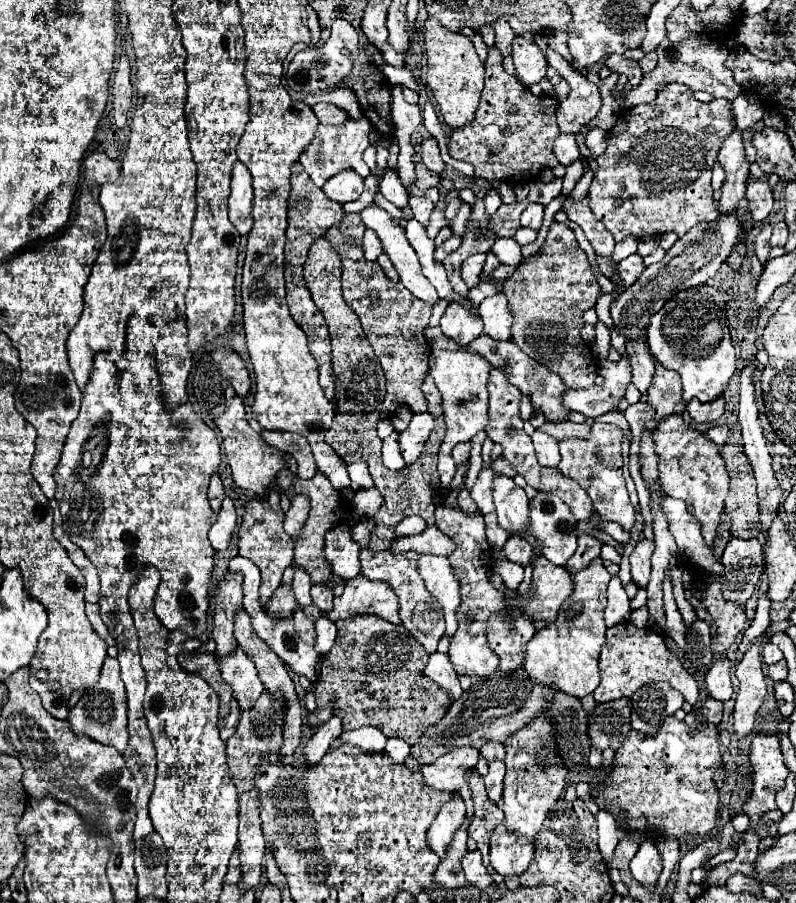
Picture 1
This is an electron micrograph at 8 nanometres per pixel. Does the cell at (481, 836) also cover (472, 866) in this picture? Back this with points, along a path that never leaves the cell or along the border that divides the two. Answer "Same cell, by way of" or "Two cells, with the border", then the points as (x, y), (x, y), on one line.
Two cells, with the border (477, 850), (481, 853), (483, 864), (485, 865), (487, 872), (489, 872), (494, 882)

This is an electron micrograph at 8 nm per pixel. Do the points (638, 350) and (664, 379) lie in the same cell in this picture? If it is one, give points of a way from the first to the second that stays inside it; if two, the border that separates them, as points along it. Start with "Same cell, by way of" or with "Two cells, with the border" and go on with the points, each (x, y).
Two cells, with the border (647, 395), (650, 385), (653, 381), (653, 376), (655, 375), (655, 360)

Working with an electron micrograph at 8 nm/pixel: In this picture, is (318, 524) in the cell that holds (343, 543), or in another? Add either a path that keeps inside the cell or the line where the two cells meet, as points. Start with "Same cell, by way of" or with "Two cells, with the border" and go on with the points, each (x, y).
Two cells, with the border (332, 573), (331, 569), (329, 568), (329, 563), (325, 560), (324, 557), (325, 534), (331, 528), (337, 527), (340, 523), (344, 521)

